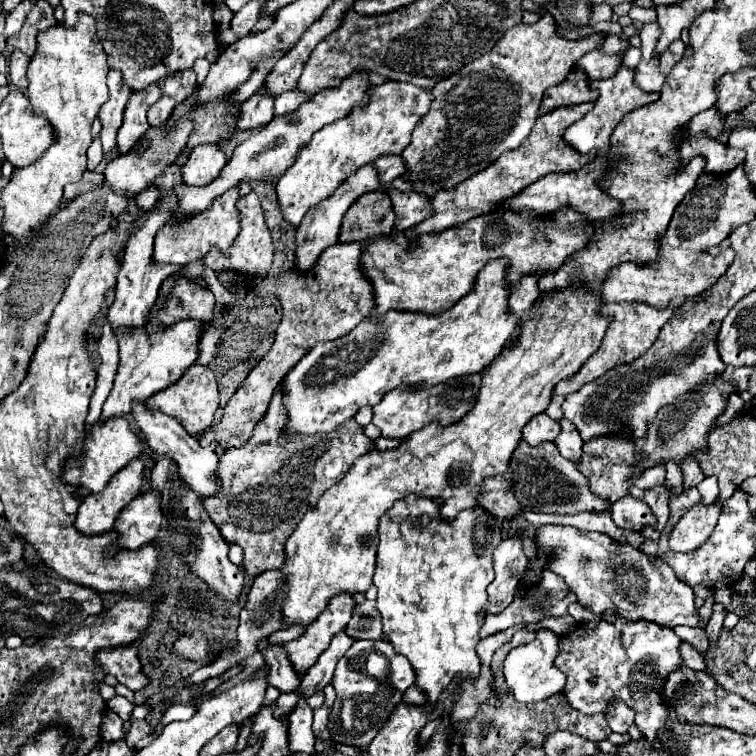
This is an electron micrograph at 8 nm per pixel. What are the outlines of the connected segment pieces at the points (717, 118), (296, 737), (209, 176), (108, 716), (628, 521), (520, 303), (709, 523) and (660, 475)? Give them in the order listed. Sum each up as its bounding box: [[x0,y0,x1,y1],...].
[[687,108,725,138],[289,700,315,754],[183,144,227,186],[101,708,123,742],[611,496,655,532],[509,276,539,316],[669,503,719,554],[635,464,665,490]]

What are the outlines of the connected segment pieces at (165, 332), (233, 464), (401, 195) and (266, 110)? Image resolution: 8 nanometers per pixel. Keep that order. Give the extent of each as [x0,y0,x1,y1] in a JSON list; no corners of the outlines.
[[101,320,205,420],[203,390,375,576],[389,188,433,230],[239,90,273,130]]

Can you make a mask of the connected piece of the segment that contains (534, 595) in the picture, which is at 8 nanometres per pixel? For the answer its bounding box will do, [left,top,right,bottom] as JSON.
[481,570,577,638]

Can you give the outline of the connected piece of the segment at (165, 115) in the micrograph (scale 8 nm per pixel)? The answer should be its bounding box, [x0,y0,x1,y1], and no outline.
[147,96,175,128]

